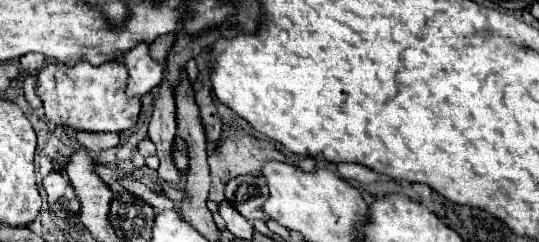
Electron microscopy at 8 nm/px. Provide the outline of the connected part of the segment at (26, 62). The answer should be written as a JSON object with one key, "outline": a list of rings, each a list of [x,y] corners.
{"outline":[[[28,53],[28,55],[20,57],[20,67],[24,71],[28,71],[28,73],[40,71],[44,67],[44,63],[46,63],[46,57],[44,55],[38,55],[38,53]]]}

